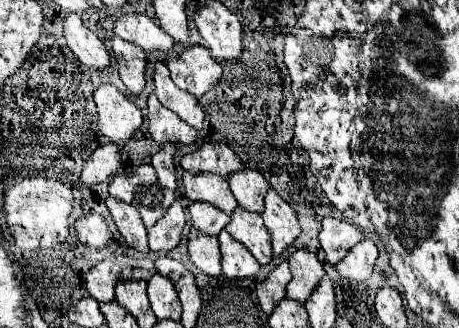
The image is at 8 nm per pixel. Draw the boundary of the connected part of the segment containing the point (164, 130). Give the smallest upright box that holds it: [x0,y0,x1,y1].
[148,94,196,144]

